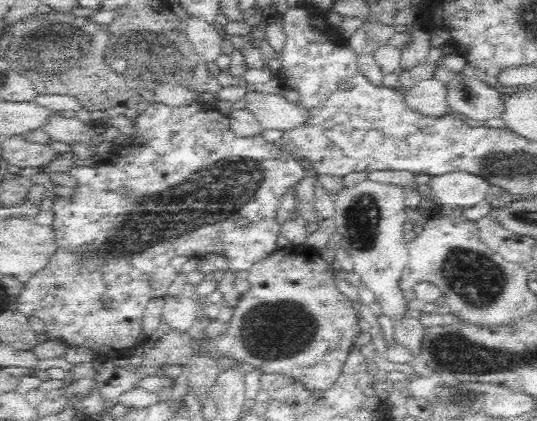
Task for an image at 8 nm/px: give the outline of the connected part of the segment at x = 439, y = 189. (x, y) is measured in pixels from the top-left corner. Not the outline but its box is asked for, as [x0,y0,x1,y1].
[417,172,490,208]

